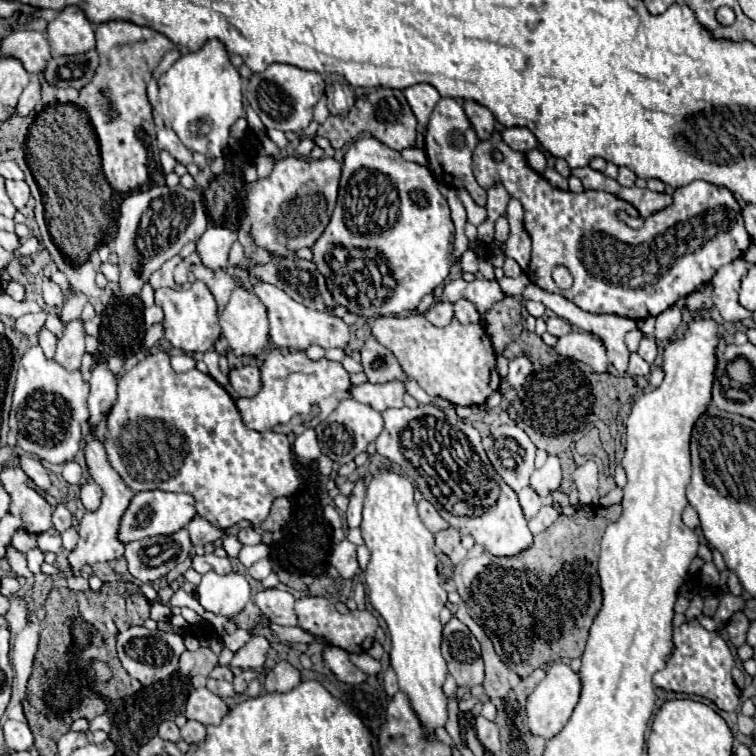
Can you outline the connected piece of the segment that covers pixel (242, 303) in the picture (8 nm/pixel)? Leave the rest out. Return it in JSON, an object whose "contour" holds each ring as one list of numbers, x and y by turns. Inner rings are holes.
{"contour":[[243,287,233,289,231,299,219,317,219,325,221,325,221,335,227,339,229,349,237,357,249,355,253,359,261,359,261,355,265,353,265,349,269,345,269,323,267,323,267,311,265,311,263,303,251,291,243,289]]}

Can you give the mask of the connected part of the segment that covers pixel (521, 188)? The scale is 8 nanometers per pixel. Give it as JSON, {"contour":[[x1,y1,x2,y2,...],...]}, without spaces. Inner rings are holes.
{"contour":[[495,131,491,139,479,141,473,153,473,169,475,169,475,177,481,187,487,189,499,181,505,185,511,197,523,203,523,211,525,211,523,227,533,241,529,279,531,281,535,279,537,287,551,291,551,293,559,293,589,313,615,313,615,315,629,317,629,319,655,317,663,313,665,309,669,309,679,297,689,295,697,285,711,281,711,277,721,265,727,265,737,257,743,257,743,253,751,245,751,237,747,235,745,223,741,217,741,205,735,203,733,193,727,187,717,187,707,181,693,181,685,187,675,189,671,195,673,197,671,207,665,207,663,211,657,211,645,217,641,229,631,229,623,221,617,219,619,209,627,211,631,217,639,217,639,211,631,207,631,203,619,199,617,195,605,193,605,191,571,193,571,191,561,191,549,185,545,177,541,177,537,171,533,171,527,165,523,153,513,151,511,147,507,147,507,143,503,143,499,131],[491,147,497,147,503,153,501,163,493,161],[555,265,565,265,571,271,575,279,571,289,561,291,553,283,551,269]]}

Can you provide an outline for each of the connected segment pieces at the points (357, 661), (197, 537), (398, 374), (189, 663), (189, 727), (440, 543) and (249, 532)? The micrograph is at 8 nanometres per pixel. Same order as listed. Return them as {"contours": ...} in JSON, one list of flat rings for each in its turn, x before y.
{"contours":[[[359,653,359,655,351,655,351,663,355,667,359,667,365,675,379,675,381,673,381,663,377,659,373,659,367,653]],[[193,517,191,523,187,525,187,531,191,535,193,545,207,545,207,543,213,543,215,539,219,539,223,535,221,529,215,529,209,521,205,521,201,517]],[[369,337,361,349,363,359,363,371,367,373,371,383,387,383,395,379,403,379,401,365,393,357,393,353,379,345,373,337]],[[201,647,197,651,185,651,179,661,179,671,187,677,209,675,217,667,217,655,209,647]],[[187,721,187,725,181,729,181,737,189,745,191,743,201,743,205,739,205,725,201,725,199,721]],[[453,527,441,531,435,535,435,541,437,541,437,547,445,553,445,555,451,555,455,551,455,547,459,547,459,541,461,541,461,535,459,531,455,531]],[[247,527,247,529,239,531,239,541,243,545,257,545,257,543,261,543,261,535,257,535,251,527]]]}

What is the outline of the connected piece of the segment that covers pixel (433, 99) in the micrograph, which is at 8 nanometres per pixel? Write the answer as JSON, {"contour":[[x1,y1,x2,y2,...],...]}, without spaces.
{"contour":[[419,83,419,85,413,85,413,87,407,87,405,91,405,97,417,117,417,138,415,147,424,147,424,135,427,131,427,123,429,123,429,117,431,117,431,111,433,107,437,105,437,101,441,99,439,91,429,85,429,83]]}

